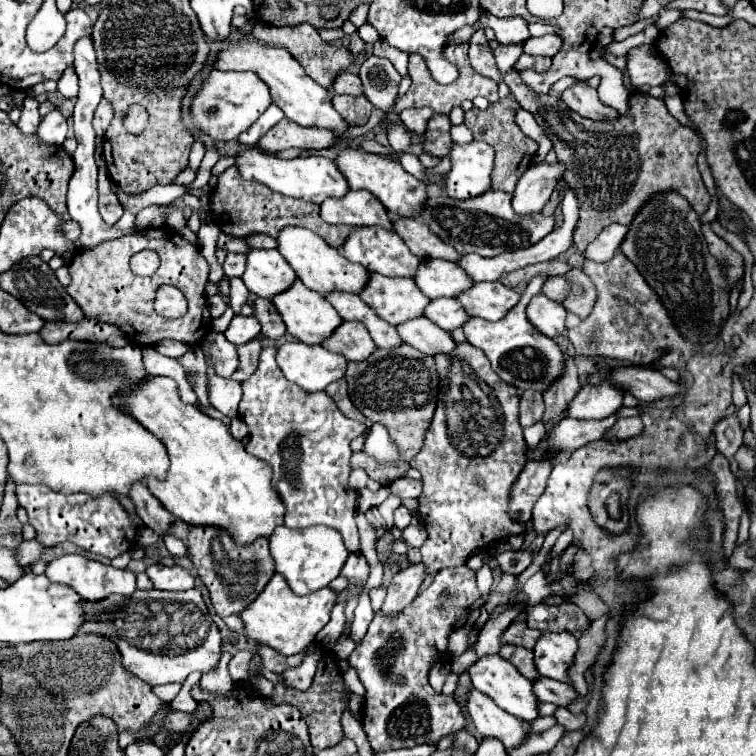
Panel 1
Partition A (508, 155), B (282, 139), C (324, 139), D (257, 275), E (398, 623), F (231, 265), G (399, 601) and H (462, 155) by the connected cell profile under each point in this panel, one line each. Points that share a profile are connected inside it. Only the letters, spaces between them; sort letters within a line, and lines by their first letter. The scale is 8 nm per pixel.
A
B C
D
E
F
G
H

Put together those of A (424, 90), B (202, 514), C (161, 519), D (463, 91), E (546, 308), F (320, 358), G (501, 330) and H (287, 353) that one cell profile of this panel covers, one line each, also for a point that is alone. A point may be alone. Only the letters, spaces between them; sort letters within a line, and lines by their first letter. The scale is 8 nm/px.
A D
B
C
E
F H
G

